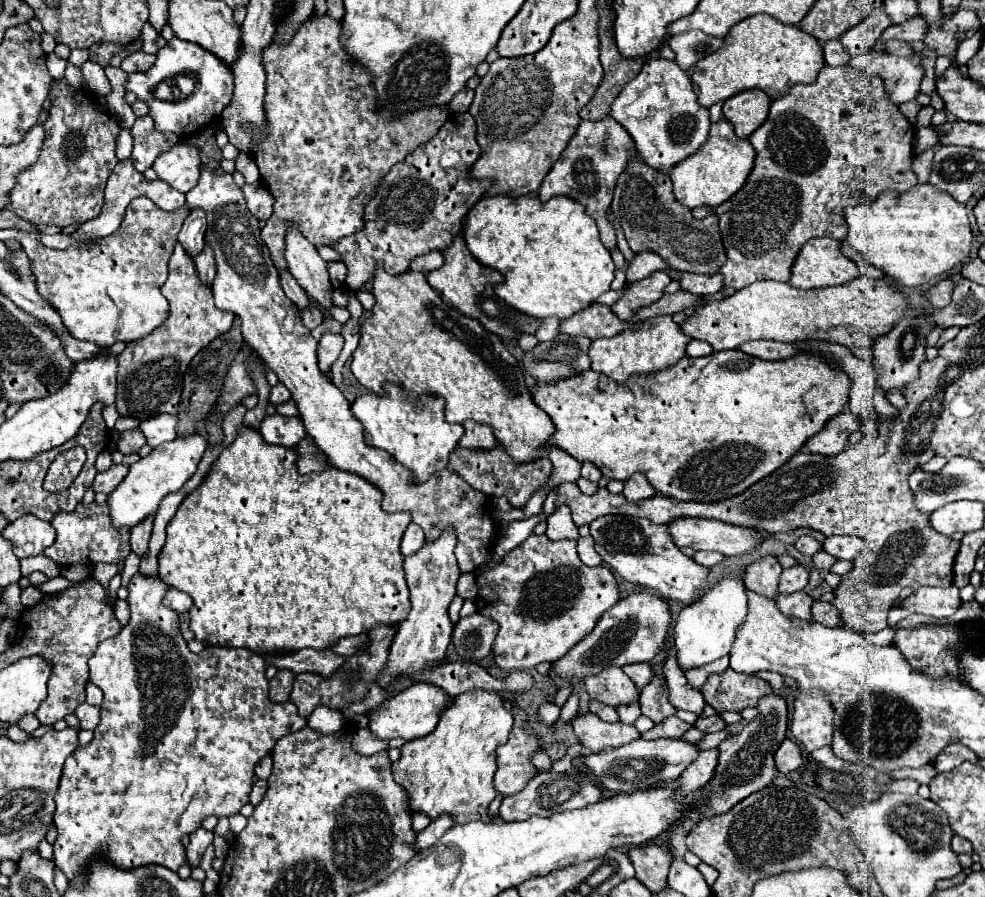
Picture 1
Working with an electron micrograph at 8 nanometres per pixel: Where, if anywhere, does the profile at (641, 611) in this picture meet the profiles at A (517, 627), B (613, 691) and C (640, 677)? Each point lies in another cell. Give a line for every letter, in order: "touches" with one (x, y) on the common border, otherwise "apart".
A: touches (588, 632)
B: touches (602, 669)
C: touches (636, 662)

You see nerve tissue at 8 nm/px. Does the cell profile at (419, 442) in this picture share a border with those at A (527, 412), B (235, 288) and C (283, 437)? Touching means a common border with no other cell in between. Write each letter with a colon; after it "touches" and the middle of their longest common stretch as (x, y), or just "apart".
A: touches (417, 397)
B: touches (388, 451)
C: apart

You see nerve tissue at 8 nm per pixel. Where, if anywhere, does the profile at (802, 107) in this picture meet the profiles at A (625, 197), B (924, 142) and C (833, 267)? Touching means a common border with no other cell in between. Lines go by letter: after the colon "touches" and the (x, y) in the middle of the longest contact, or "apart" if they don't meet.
A: touches (721, 240)
B: touches (912, 142)
C: touches (804, 244)

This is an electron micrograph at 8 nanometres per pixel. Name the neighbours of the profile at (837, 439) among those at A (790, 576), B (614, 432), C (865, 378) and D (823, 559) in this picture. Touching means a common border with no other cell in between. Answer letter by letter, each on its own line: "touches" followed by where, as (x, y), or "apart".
A: apart
B: touches (820, 430)
C: touches (854, 414)
D: apart

